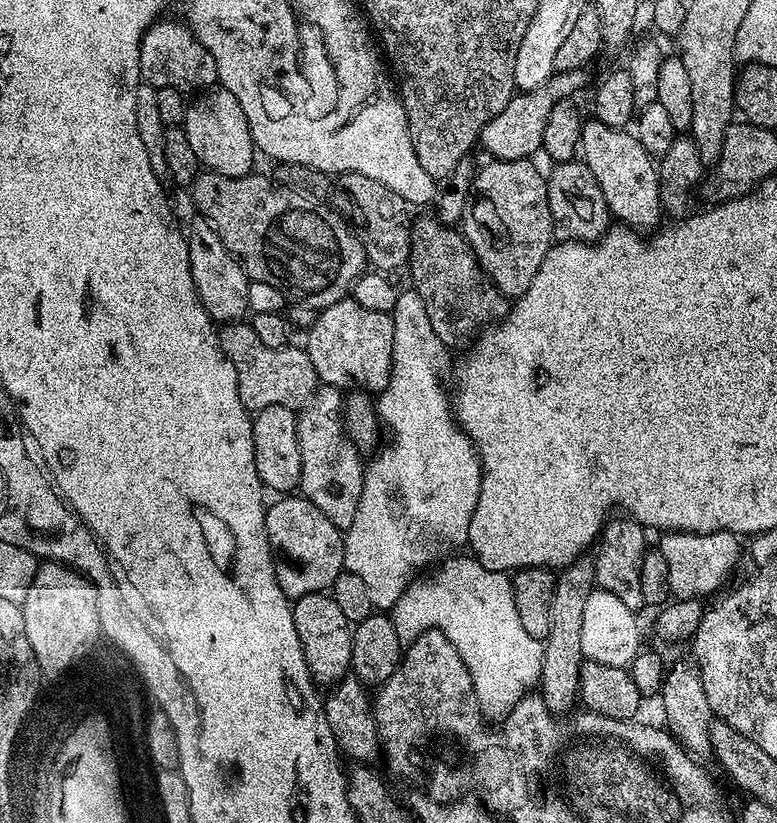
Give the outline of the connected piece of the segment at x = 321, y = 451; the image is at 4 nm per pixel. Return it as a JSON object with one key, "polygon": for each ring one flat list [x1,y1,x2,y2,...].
{"polygon":[[320,386,312,399,299,409,298,444,302,446,302,478,299,491,310,502,334,522,334,526,346,530,354,522,358,511,358,502,362,498,364,485,365,461,360,461,361,449,348,435,344,423,344,406,346,400,341,389,331,386]]}

